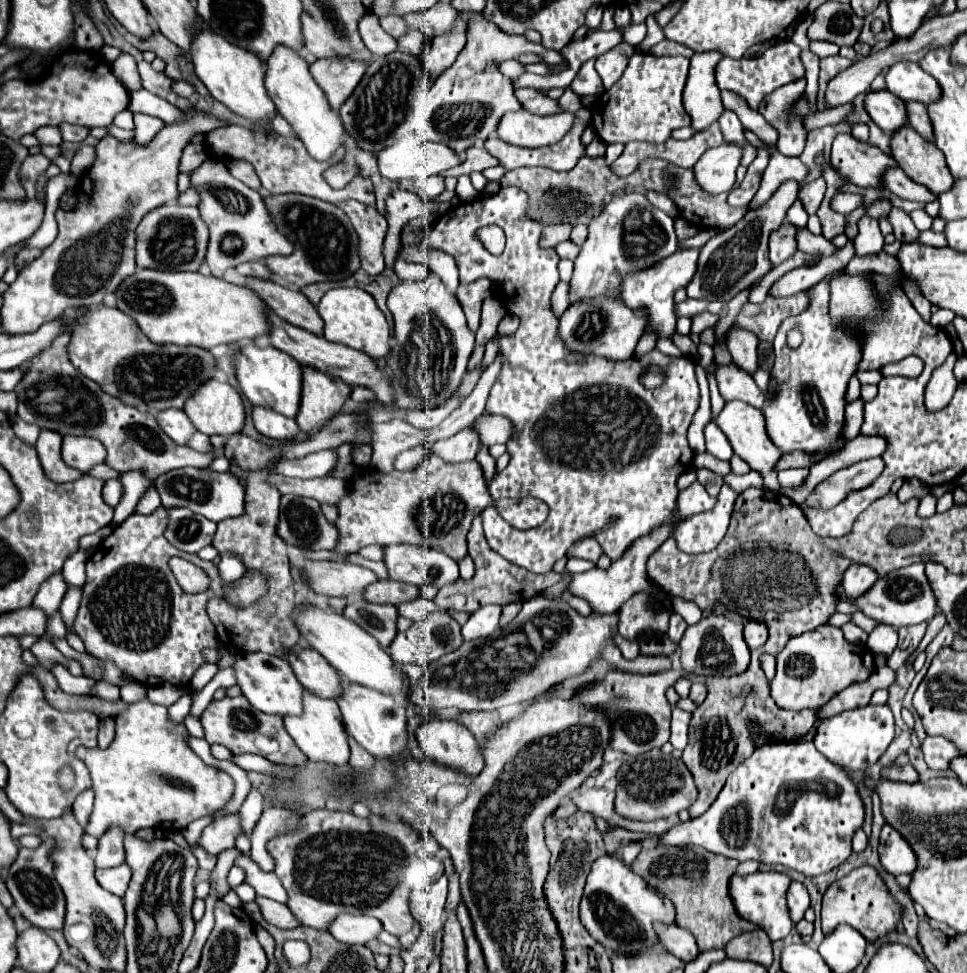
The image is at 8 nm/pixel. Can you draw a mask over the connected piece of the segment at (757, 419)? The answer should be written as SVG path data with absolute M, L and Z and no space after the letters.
M726 402L724 410L718 414L716 424L720 426L720 430L726 434L726 438L730 440L730 446L734 450L736 456L740 456L742 460L746 460L750 464L752 470L758 470L764 476L764 486L770 490L776 490L776 472L772 472L776 460L782 456L780 450L770 442L766 428L764 428L764 420L762 420L762 410L760 408L750 408L750 404L742 404L742 402Z

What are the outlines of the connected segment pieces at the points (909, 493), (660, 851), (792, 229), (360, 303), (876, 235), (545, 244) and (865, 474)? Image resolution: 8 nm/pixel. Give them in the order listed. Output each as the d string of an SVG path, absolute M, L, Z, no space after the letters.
M908 480L898 490L898 498L900 498L900 502L906 502L910 498L924 498L928 492L930 492L928 486L922 486L918 480Z
M646 846L634 860L632 870L674 902L676 924L696 938L698 948L712 950L726 948L732 938L758 928L738 916L728 892L728 880L738 864L740 862L734 858L706 852L698 846Z
M784 220L784 224L780 224L780 228L770 234L770 244L768 244L770 260L776 266L796 254L796 250L798 250L796 248L796 232L798 232L798 228L794 224L790 224L788 220Z
M362 288L328 290L318 304L318 314L324 320L326 340L358 348L366 352L370 358L384 358L390 352L390 326L386 322L386 316L376 306L376 300Z
M864 216L858 222L858 236L854 238L856 256L874 256L883 250L884 236L878 228L878 220Z
M570 224L546 226L546 228L542 230L542 240L540 240L542 248L554 248L554 246L558 246L560 242L568 240L568 236L570 236L570 230L572 230L572 226L570 226Z
M868 458L862 462L852 464L850 468L838 470L828 480L820 482L816 490L808 496L804 506L820 506L820 508L832 508L838 504L850 490L860 490L868 484L872 484L882 474L882 458Z

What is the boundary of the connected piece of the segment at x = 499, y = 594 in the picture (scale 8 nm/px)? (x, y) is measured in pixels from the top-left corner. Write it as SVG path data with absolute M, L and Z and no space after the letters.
M476 516L474 522L472 522L472 528L468 532L468 554L472 556L474 560L474 566L476 566L476 574L472 580L464 582L464 580L458 580L450 586L444 586L436 598L434 598L434 604L438 606L438 610L464 610L464 612L474 612L486 604L498 604L498 606L504 606L504 604L510 604L510 602L524 602L532 596L538 596L542 594L548 586L556 584L560 580L560 574L534 574L534 572L526 572L524 568L518 568L516 564L510 564L508 560L502 560L502 556L498 556L490 546L488 542L484 540L484 532L482 532L482 518Z

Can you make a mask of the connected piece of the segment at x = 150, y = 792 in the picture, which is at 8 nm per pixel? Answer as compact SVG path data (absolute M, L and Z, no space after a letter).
M144 698L116 718L116 738L110 748L78 748L76 756L88 766L96 794L86 832L100 838L112 826L120 826L126 834L140 828L182 830L192 820L222 810L232 800L234 780L206 766L190 750L186 736L184 724L170 724L166 708Z

